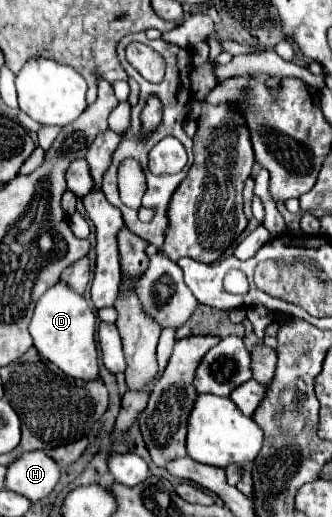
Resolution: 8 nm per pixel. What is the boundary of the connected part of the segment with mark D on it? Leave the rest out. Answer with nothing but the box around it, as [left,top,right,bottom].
[30,283,98,381]

